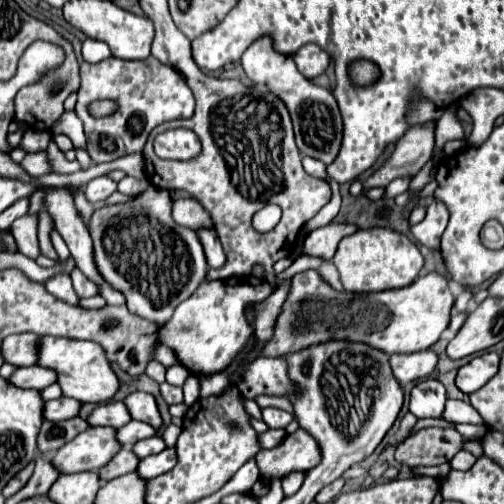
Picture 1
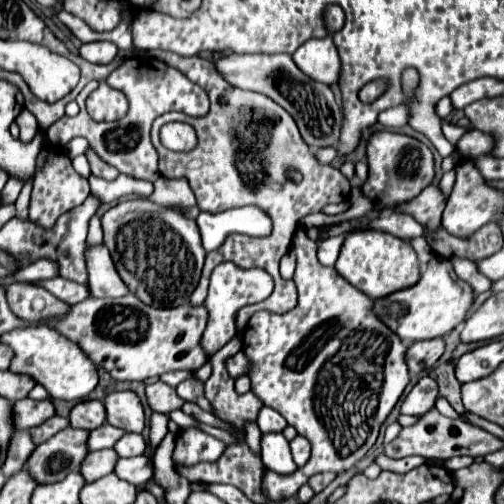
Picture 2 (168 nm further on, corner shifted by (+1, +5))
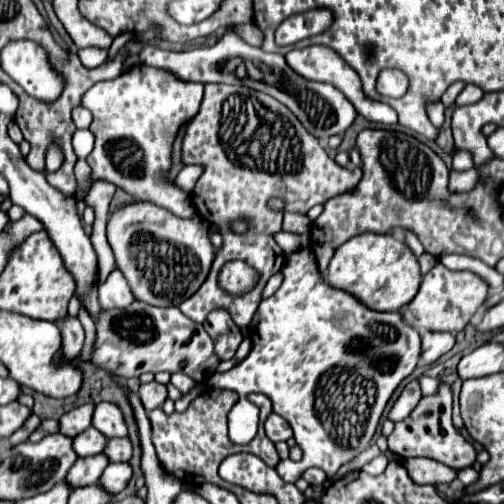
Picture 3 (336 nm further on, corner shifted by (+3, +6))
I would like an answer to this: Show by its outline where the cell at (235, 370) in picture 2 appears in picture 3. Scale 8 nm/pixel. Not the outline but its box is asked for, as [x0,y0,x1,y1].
[204,310,242,360]

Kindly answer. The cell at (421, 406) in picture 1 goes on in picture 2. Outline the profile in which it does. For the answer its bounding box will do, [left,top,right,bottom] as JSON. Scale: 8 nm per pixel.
[400,377,438,415]

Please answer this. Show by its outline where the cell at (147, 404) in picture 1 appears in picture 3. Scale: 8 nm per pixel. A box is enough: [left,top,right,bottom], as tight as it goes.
[92,402,128,438]

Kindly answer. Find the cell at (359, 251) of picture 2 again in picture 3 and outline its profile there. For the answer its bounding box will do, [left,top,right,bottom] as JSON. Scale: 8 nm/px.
[326,232,422,312]

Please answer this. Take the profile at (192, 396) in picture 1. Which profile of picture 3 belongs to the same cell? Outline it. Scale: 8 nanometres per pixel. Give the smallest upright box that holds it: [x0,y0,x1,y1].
[170,374,198,394]

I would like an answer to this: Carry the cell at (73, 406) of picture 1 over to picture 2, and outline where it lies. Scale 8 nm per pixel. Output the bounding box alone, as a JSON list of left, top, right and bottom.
[12,399,54,429]

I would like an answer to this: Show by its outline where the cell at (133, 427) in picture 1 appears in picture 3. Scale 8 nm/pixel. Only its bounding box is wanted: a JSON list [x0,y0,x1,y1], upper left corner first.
[74,428,108,456]

